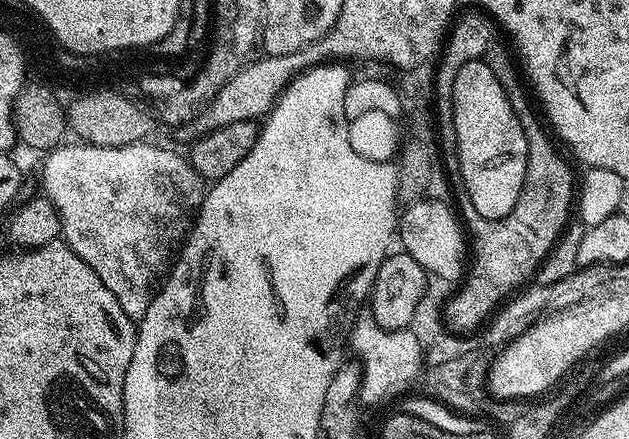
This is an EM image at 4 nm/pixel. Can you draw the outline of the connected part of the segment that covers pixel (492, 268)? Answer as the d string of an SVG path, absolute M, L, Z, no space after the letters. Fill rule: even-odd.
M499 45L489 48L486 62L490 65L490 69L494 69L494 77L498 77L526 133L528 146L526 181L522 185L518 205L514 205L509 215L501 219L487 219L473 214L472 220L466 223L466 231L470 236L470 266L463 280L464 288L444 307L444 323L448 326L447 330L457 337L471 336L468 327L475 327L479 331L483 319L489 318L513 292L523 288L535 276L536 270L551 253L556 240L568 226L570 222L568 210L571 207L573 210L574 207L572 171L568 168L567 161L552 148L552 143L548 140L549 132L547 130L544 132L540 128L540 123L536 120L527 97L524 96L525 84L522 82L517 64L515 62L512 64L508 60L507 53Z

